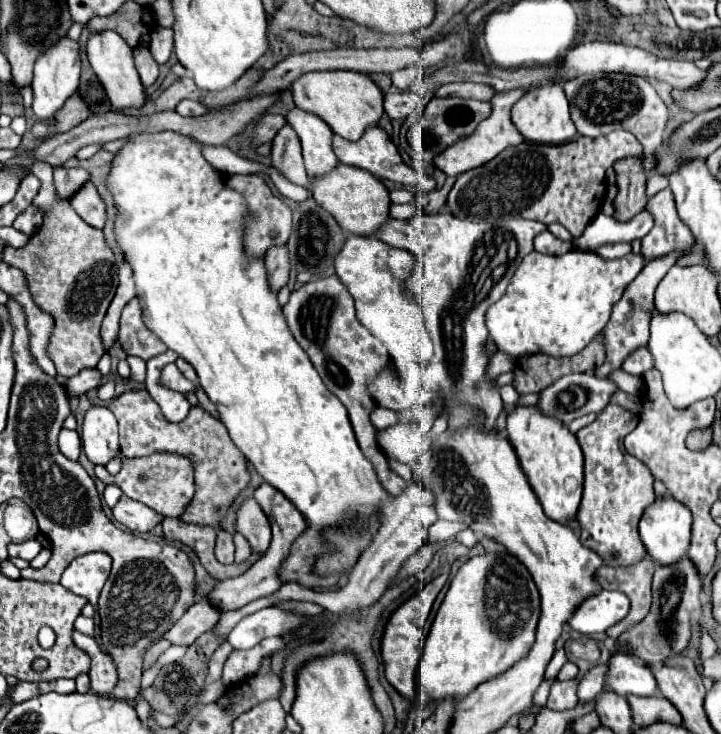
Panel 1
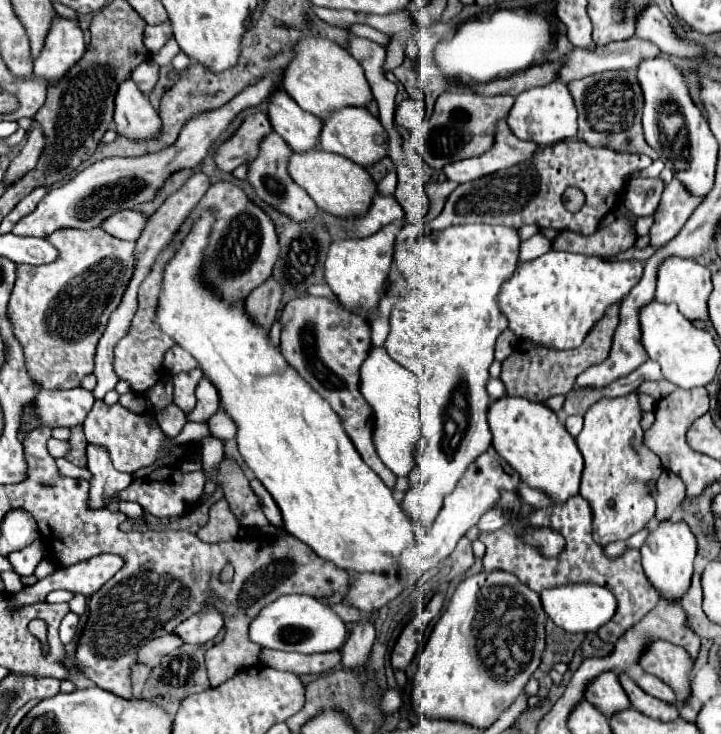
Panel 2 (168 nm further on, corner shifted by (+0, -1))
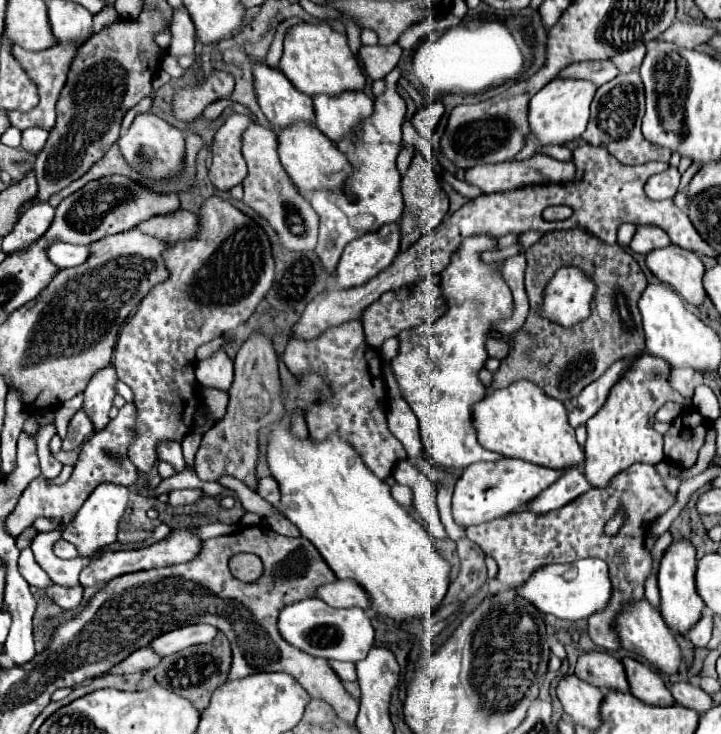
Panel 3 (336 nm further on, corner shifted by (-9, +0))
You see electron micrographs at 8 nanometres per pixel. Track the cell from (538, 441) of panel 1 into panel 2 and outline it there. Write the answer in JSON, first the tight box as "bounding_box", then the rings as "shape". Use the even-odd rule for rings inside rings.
{"bounding_box":[489,396,583,504],"shape":[[[503,396],[489,406],[489,428],[493,432],[495,450],[511,464],[521,482],[541,490],[551,504],[565,504],[579,494],[583,456],[551,408],[529,402],[527,398]]]}

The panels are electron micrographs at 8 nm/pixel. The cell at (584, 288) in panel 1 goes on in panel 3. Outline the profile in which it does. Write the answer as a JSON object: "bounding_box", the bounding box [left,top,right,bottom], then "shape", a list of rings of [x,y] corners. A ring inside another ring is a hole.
{"bounding_box":[540,267,594,327],"shape":[[[562,267],[546,285],[544,303],[540,307],[544,317],[562,327],[576,325],[590,315],[590,301],[594,297],[594,283],[580,269]]]}

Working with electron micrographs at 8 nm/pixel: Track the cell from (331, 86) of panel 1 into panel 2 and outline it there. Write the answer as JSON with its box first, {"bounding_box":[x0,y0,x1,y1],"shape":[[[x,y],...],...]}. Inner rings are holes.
{"bounding_box":[285,38,371,120],"shape":[[[303,38],[297,44],[297,56],[285,68],[285,92],[305,110],[325,120],[341,108],[365,108],[371,100],[371,88],[365,80],[361,64],[339,44],[325,38]]]}

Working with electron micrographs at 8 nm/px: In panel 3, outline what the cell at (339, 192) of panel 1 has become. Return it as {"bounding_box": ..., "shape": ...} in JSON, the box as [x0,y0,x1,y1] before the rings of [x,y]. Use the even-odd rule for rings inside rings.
{"bounding_box":[278,121,350,195],"shape":[[[296,121],[294,125],[278,131],[278,155],[292,183],[300,189],[306,189],[306,195],[310,195],[314,189],[334,189],[334,185],[340,185],[344,175],[350,171],[350,163],[336,143],[330,141],[316,125],[306,121]]]}

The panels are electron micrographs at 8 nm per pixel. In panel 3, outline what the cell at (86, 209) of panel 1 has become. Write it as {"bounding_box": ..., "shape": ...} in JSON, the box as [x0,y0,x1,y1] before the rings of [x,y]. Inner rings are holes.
{"bounding_box":[138,209,200,243],"shape":[[[180,209],[172,217],[150,219],[146,221],[146,225],[138,225],[138,229],[162,241],[176,243],[176,241],[188,241],[190,237],[198,237],[198,229],[200,229],[198,223],[200,223],[198,215]]]}

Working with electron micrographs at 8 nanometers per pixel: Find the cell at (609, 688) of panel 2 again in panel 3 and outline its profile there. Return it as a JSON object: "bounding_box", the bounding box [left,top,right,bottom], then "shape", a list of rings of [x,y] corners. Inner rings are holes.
{"bounding_box":[574,651,630,693],"shape":[[[590,651],[590,653],[580,655],[574,673],[592,685],[598,685],[602,693],[610,689],[630,691],[624,665],[616,657],[602,653],[602,651]]]}

